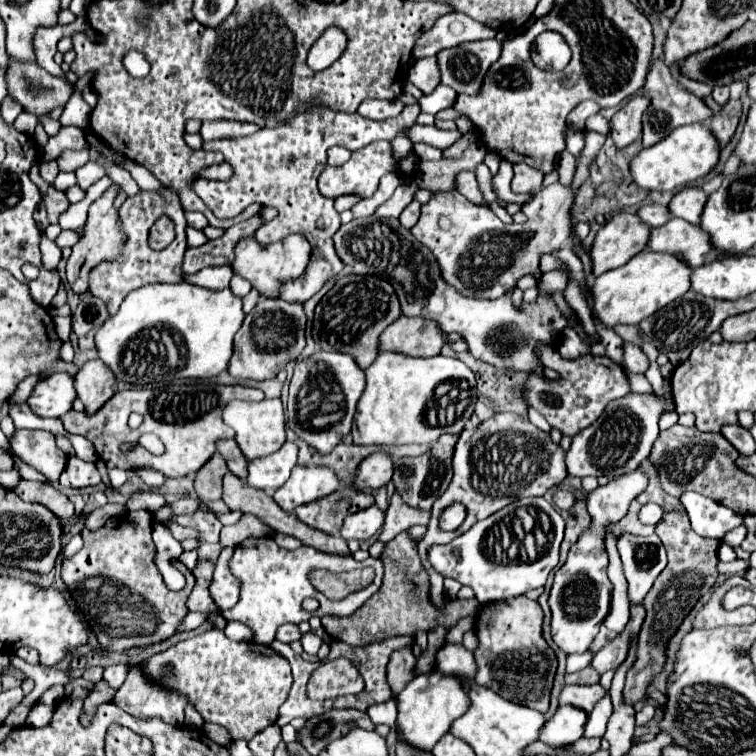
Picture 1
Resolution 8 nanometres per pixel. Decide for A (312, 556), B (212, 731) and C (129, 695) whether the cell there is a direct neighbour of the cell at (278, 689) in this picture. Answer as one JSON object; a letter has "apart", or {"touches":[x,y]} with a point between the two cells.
{"A":{"touches":[261,643]},"B":{"touches":[221,726]},"C":{"touches":[162,686]}}

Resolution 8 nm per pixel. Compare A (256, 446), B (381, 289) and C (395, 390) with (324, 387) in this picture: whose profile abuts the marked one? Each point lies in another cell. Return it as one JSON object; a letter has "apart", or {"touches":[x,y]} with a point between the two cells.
{"A":{"touches":[285,417]},"B":{"touches":[343,352]},"C":{"touches":[357,403]}}

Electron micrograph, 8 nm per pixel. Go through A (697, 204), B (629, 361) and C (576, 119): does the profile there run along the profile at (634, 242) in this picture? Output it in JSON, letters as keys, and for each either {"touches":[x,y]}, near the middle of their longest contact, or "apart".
{"A":"apart","B":"apart","C":"apart"}

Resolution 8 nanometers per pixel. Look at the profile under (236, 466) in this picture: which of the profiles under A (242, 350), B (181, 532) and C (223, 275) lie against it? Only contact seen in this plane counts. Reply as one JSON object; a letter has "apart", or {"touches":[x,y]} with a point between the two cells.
{"A":"apart","B":"apart","C":"apart"}

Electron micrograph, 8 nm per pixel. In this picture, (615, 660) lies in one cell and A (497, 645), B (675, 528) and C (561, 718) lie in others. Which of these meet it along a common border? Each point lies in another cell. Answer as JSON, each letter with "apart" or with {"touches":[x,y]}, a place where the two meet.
{"A":"apart","B":{"touches":[643,619]},"C":"apart"}

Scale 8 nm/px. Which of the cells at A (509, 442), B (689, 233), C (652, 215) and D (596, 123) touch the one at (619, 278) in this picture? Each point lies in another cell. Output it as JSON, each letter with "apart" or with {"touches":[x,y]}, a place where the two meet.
{"A":"apart","B":{"touches":[671,254]},"C":"apart","D":"apart"}

